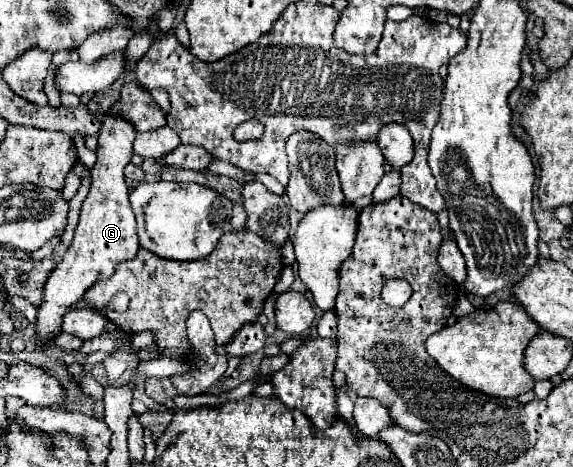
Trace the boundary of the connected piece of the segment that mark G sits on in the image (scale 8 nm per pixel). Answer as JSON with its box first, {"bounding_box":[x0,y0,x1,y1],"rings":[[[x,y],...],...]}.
{"bounding_box":[37,114,139,344],"rings":[[[105,114],[103,126],[99,130],[97,162],[91,170],[91,190],[81,206],[81,218],[75,228],[75,238],[67,252],[63,254],[61,264],[53,268],[43,292],[43,304],[37,312],[37,338],[41,344],[47,344],[57,332],[61,332],[61,318],[71,304],[83,298],[83,292],[99,280],[113,276],[119,262],[133,260],[139,250],[139,240],[135,232],[135,214],[129,206],[129,188],[123,180],[123,170],[133,156],[133,140],[137,132],[133,126],[121,118]]]}

